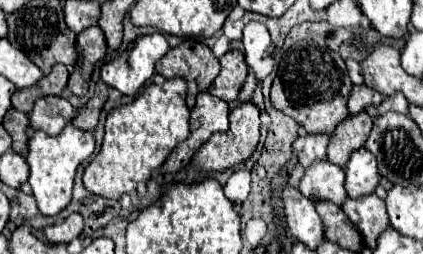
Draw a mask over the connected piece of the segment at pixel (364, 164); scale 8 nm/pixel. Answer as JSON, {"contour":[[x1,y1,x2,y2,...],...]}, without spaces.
{"contour":[[366,148,356,150,346,166,346,190,350,198,362,198,366,194,372,194,376,186,380,184,380,172,378,164,372,152]]}

